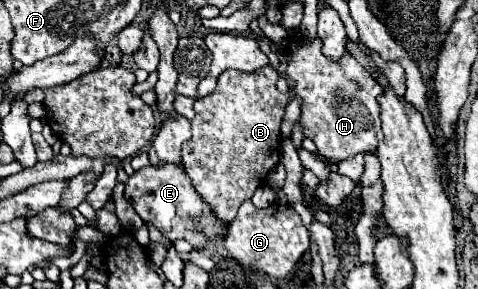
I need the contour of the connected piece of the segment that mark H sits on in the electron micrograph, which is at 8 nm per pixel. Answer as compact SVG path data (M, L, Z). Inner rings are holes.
M295 37L295 47L287 49L287 51L291 51L287 55L287 59L289 59L287 75L295 81L295 95L299 95L303 99L301 125L303 125L305 137L311 137L315 141L317 149L321 151L321 155L331 157L331 159L349 159L349 157L355 157L357 153L375 153L377 145L383 137L381 119L379 119L381 109L377 103L377 97L381 97L383 87L377 81L373 81L371 73L365 71L351 53L345 53L345 57L339 63L325 57L321 53L321 39L307 41L307 39Z

